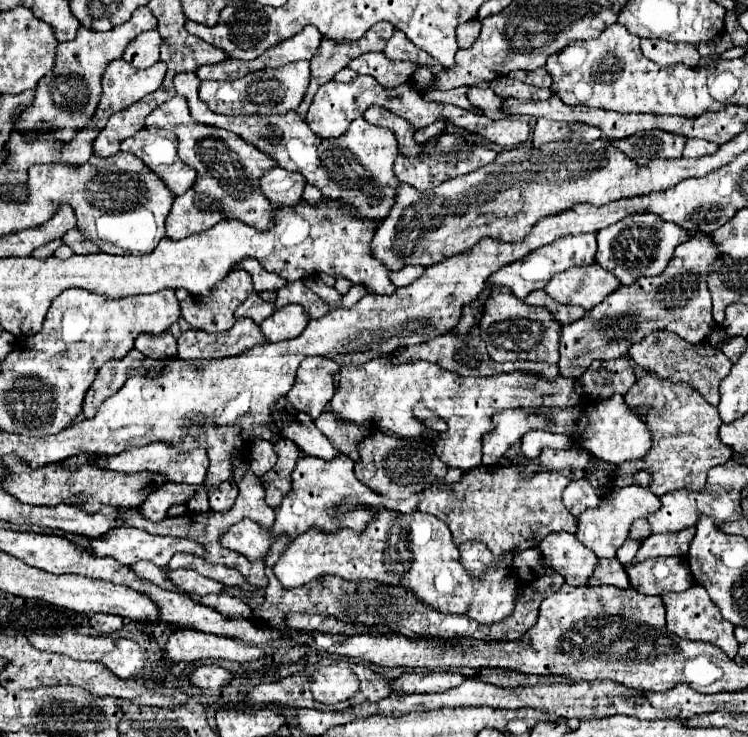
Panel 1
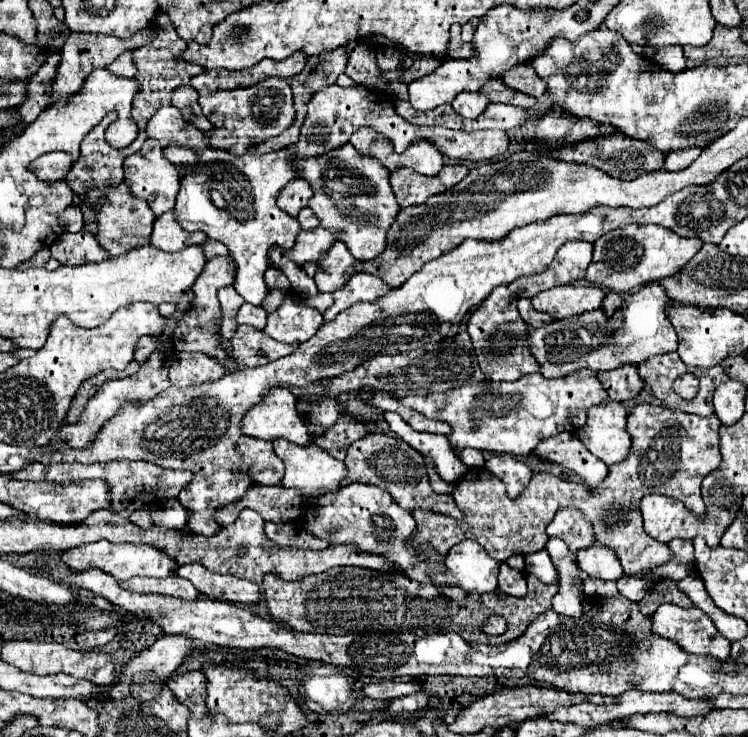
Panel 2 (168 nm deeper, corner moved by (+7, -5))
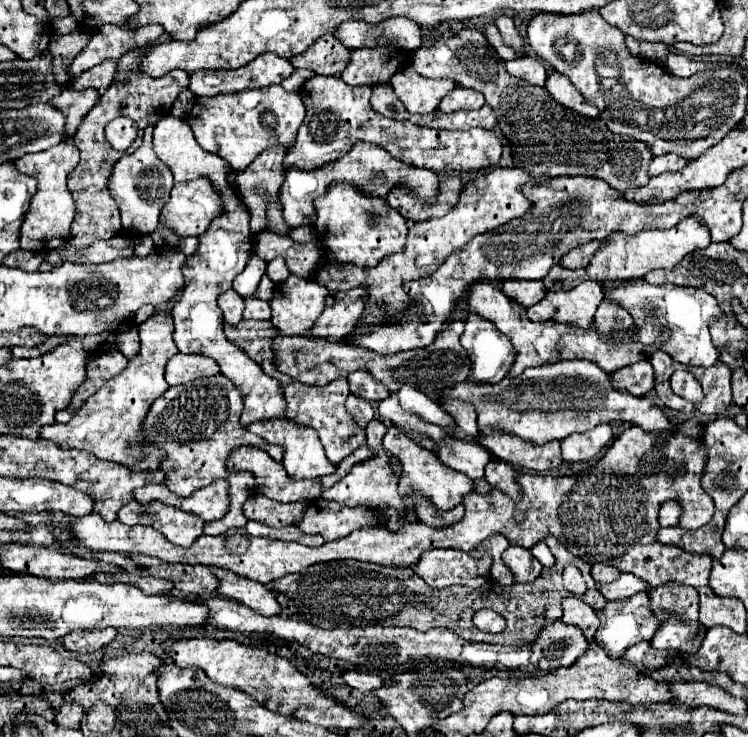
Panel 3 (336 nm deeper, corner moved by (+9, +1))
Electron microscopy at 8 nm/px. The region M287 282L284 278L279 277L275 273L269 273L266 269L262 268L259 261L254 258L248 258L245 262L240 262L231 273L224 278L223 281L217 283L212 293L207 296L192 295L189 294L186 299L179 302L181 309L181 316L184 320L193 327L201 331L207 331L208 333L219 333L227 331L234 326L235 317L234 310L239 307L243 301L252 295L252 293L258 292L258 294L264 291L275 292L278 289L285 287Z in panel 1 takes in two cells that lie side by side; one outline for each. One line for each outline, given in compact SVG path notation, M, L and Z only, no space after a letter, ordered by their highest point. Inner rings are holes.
M248 258L245 262L240 262L235 269L243 269L251 276L255 292L258 294L264 291L275 292L278 289L285 287L287 282L284 278L279 277L275 273L269 273L266 269L262 268L259 261L254 258Z
M234 269L224 278L223 281L217 283L212 293L207 296L189 294L186 299L179 302L181 309L181 316L184 320L193 327L208 333L219 333L227 331L234 326L235 317L234 310L239 307L243 301L255 293L253 280L251 276L243 269Z

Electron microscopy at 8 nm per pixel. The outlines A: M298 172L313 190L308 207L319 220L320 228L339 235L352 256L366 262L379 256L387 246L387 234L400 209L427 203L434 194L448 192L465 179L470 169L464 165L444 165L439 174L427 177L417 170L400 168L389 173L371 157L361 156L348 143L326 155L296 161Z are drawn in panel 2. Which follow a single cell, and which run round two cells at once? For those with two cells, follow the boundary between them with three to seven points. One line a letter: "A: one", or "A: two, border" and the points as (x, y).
A: two, border (390, 173), (389, 184), (399, 209)

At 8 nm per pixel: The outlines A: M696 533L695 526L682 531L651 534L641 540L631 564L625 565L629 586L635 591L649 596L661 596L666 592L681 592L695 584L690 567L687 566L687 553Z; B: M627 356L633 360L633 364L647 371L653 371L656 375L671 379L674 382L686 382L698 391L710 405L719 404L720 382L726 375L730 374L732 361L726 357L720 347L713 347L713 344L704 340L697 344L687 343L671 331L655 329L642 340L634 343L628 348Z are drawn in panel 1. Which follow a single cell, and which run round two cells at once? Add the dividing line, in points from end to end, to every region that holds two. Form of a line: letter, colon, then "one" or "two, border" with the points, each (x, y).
A: two, border (685, 557), (683, 555), (654, 556), (632, 563)
B: one

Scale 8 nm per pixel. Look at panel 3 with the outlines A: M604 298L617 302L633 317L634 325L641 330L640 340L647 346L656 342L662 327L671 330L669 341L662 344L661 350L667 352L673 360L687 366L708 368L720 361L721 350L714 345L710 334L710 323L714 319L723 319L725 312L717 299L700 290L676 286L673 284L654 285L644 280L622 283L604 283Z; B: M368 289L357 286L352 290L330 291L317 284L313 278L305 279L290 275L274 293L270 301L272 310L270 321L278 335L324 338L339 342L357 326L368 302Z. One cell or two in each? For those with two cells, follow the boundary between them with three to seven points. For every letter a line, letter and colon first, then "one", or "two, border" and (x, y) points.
A: one
B: two, border (330, 291), (325, 297), (322, 311), (305, 334)

